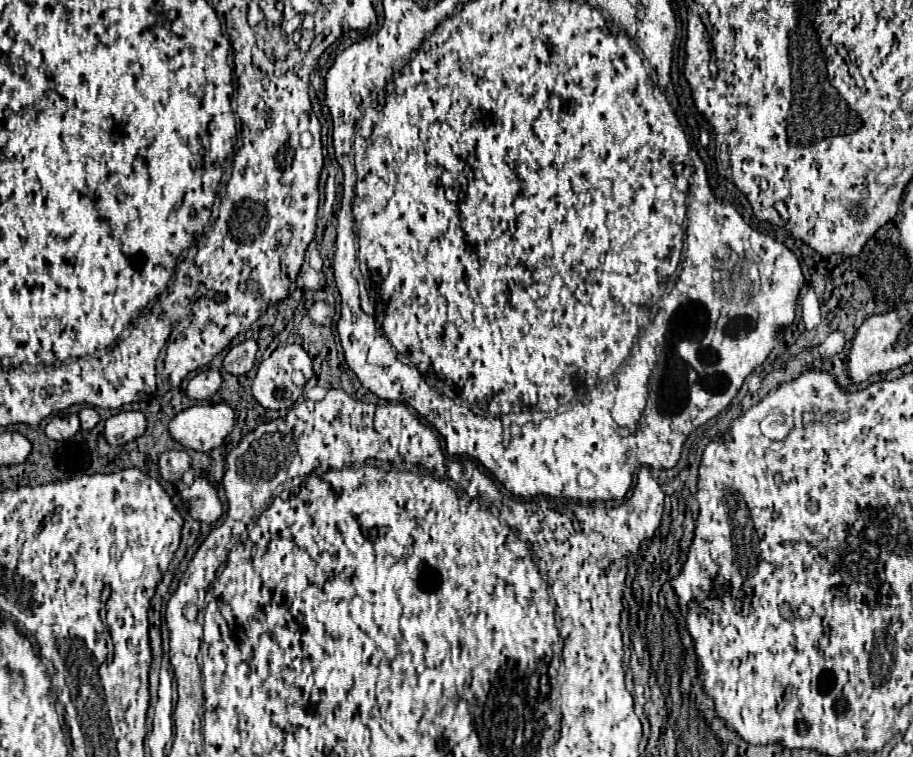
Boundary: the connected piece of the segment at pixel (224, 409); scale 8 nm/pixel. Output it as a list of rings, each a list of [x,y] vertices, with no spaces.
[[[225,403],[195,405],[177,413],[169,423],[169,433],[187,449],[211,451],[233,431],[235,411]]]

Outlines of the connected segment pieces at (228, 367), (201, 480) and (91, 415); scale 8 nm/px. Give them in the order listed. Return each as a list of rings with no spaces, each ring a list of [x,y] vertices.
[[[247,339],[247,341],[231,347],[231,351],[227,353],[227,357],[223,361],[225,371],[229,371],[233,375],[245,375],[255,365],[255,353],[257,353],[255,339]]]
[[[197,477],[193,485],[181,491],[181,495],[183,495],[183,501],[189,503],[191,517],[197,521],[215,523],[223,513],[223,505],[219,501],[217,489],[205,477]]]
[[[85,407],[85,409],[81,409],[79,419],[81,419],[81,427],[83,429],[93,429],[99,423],[101,417],[99,417],[99,413],[93,407]]]

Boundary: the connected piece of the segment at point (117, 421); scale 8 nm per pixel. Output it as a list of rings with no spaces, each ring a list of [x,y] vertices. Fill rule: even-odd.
[[[121,411],[105,421],[105,439],[111,445],[129,443],[145,433],[147,419],[141,411]]]

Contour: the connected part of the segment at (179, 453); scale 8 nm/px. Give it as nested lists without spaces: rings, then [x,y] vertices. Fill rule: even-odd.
[[[183,449],[165,451],[159,457],[159,471],[161,477],[167,481],[179,481],[187,469],[191,469],[191,457]]]

